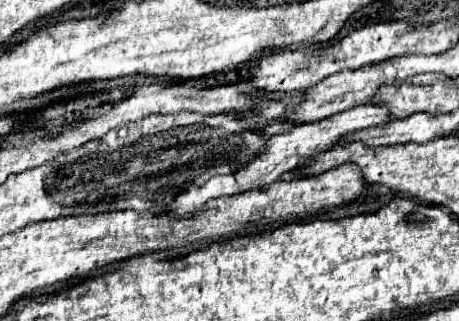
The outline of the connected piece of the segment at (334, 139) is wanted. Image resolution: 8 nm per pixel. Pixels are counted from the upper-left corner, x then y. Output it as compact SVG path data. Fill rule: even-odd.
M366 103L366 105L358 105L354 109L346 109L342 113L336 113L332 117L326 117L322 121L316 121L316 123L310 123L310 125L298 125L292 133L284 133L284 135L272 135L266 143L266 149L264 153L254 159L248 167L236 171L236 173L230 173L230 175L218 175L218 177L212 177L208 183L204 183L202 187L192 187L188 189L186 193L180 193L168 207L164 207L164 211L170 211L172 213L192 213L196 209L200 209L208 199L216 199L216 197L222 197L222 195L234 195L234 193L244 193L244 191L250 191L250 189L258 189L262 185L270 185L278 179L292 179L294 175L294 169L298 167L298 157L308 157L308 155L320 155L324 153L326 149L334 147L342 137L350 135L350 133L356 133L358 129L366 129L366 127L374 127L374 125L384 125L388 123L392 117L390 117L390 111L388 111L388 105L374 105L374 103Z

